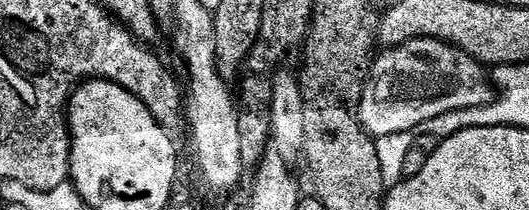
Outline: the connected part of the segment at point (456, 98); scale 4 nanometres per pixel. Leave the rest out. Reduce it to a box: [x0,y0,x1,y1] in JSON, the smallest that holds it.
[358,37,490,139]

